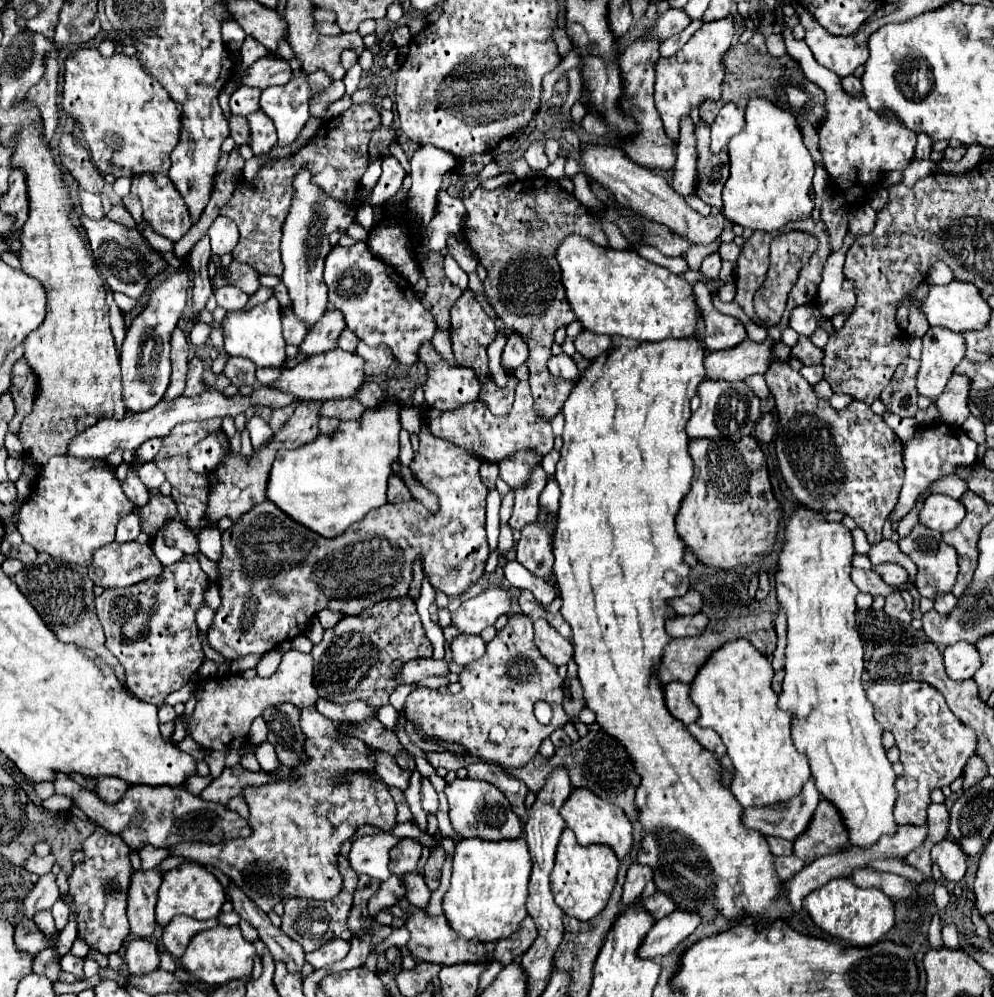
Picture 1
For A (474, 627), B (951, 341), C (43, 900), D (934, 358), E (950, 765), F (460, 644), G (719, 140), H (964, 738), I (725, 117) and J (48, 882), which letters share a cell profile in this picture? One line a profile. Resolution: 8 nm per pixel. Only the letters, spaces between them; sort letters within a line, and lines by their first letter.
A
B D
C J
E H
F
G I

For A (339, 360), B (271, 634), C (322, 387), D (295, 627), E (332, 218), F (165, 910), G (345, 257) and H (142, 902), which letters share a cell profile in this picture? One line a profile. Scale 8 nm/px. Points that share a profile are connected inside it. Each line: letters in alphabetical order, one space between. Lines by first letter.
A C
B D
E
F
G
H

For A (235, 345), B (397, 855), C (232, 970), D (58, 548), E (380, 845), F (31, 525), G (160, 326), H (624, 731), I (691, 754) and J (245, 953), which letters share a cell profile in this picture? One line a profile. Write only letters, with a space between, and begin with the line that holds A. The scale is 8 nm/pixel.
A
B
C J
D F
E
G
H I

